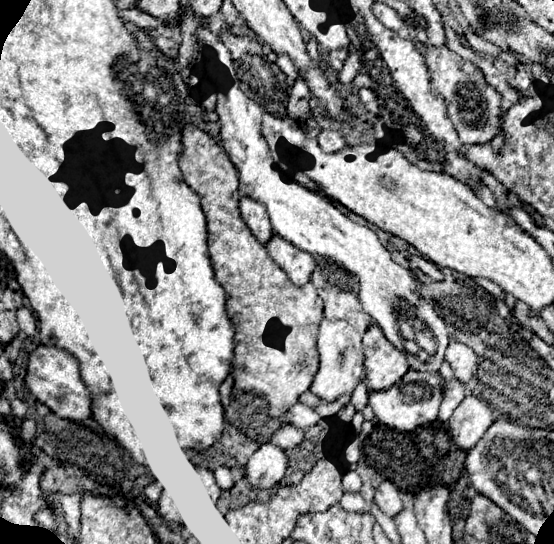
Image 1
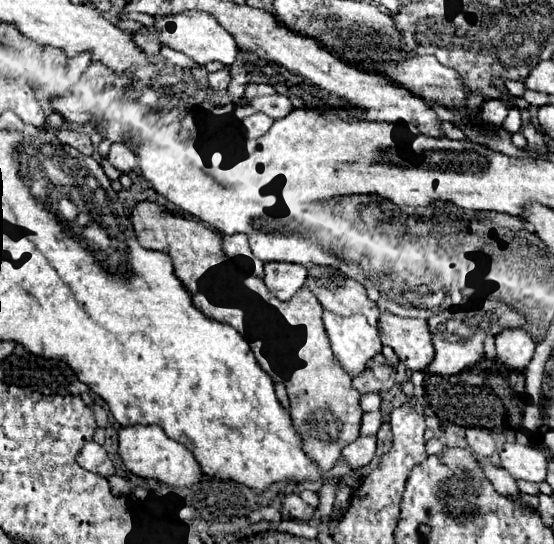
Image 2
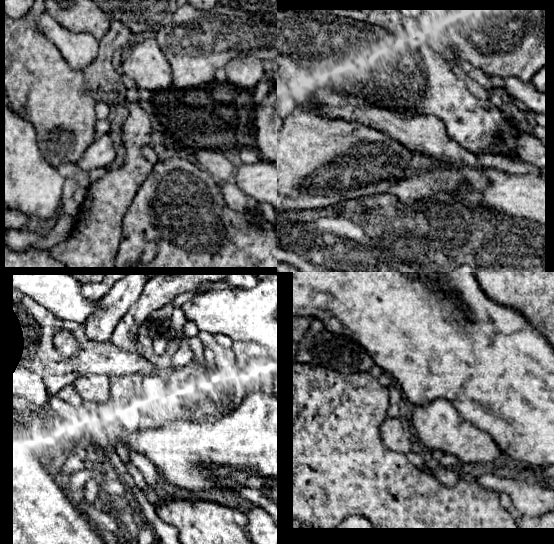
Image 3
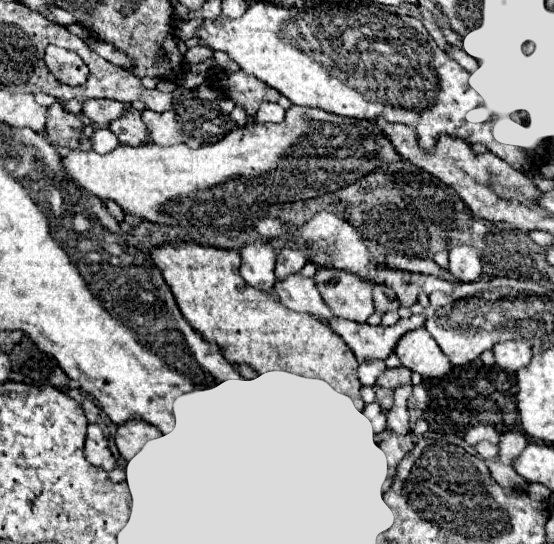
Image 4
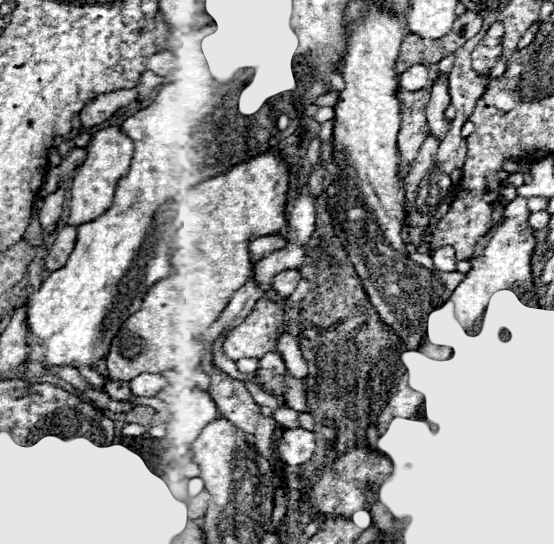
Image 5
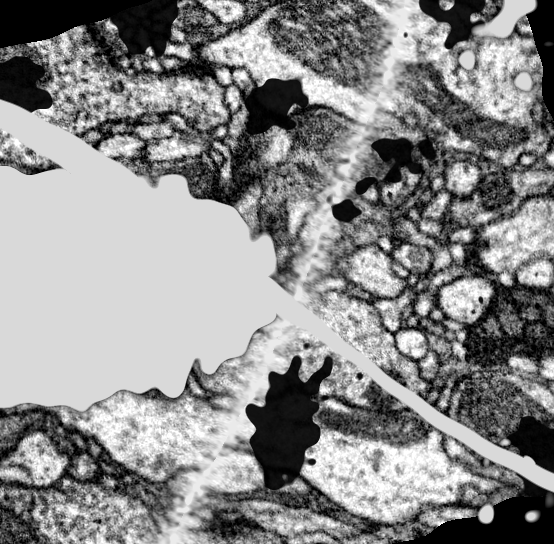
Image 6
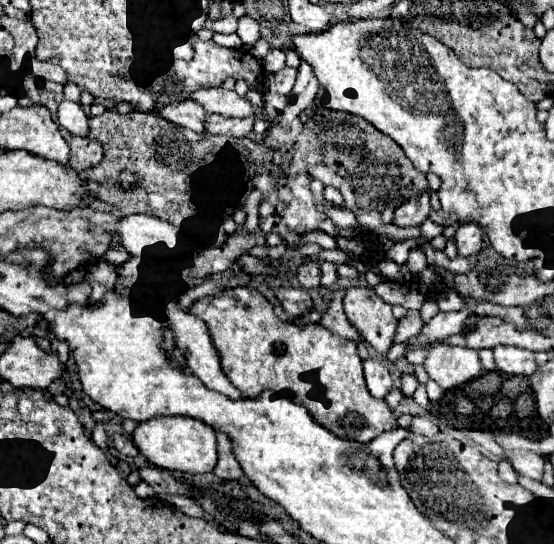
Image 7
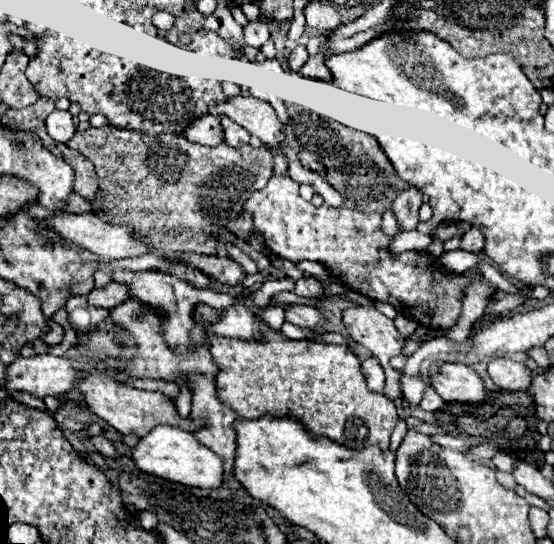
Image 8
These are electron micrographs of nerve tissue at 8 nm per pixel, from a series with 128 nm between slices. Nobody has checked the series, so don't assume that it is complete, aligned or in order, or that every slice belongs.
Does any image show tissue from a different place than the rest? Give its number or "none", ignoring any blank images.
none

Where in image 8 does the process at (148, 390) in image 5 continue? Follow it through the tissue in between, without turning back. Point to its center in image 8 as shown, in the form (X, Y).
(375, 373)

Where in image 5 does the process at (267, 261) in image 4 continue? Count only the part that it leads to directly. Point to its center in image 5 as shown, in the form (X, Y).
(260, 247)

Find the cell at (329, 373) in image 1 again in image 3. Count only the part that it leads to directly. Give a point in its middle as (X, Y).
(80, 49)

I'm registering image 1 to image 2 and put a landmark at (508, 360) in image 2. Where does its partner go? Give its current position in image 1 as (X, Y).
(455, 440)

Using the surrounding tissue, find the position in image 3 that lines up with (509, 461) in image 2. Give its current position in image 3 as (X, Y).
(238, 178)

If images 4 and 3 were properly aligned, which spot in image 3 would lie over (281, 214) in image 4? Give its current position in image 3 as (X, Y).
(280, 221)

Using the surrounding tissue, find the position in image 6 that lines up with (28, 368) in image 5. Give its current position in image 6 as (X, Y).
(424, 489)

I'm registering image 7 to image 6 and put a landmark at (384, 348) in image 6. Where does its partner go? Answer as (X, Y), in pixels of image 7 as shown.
(350, 385)

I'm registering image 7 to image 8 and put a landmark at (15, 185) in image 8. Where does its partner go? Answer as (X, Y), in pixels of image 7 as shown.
(21, 171)

